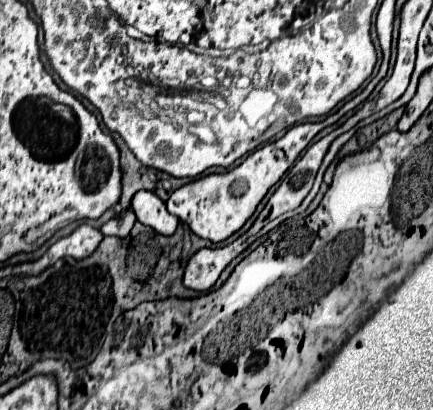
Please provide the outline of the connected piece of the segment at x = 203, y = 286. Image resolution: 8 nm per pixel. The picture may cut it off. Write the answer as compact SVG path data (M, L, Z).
M238 239L230 245L216 250L202 248L187 262L184 269L183 284L194 291L208 291L226 266L234 257L238 257L246 247L238 247Z

